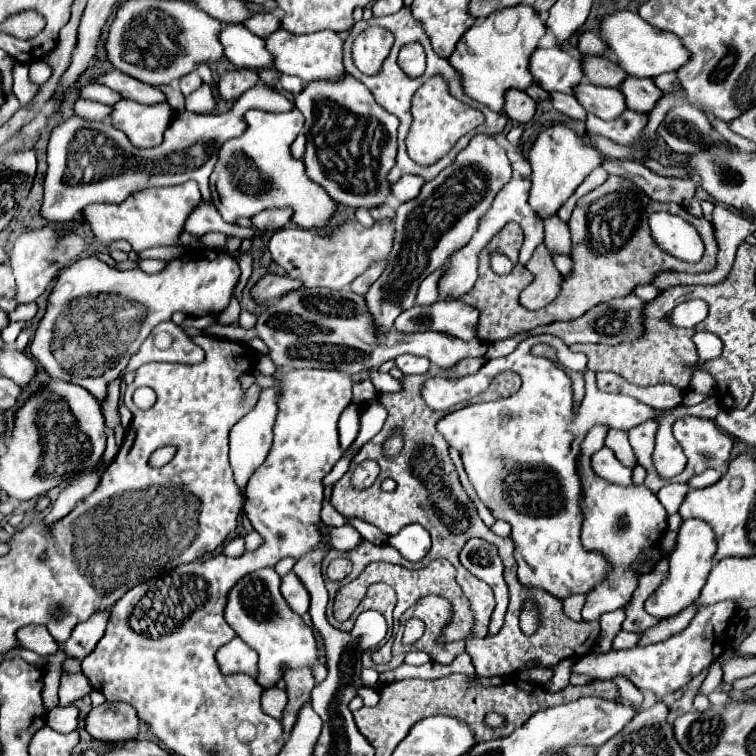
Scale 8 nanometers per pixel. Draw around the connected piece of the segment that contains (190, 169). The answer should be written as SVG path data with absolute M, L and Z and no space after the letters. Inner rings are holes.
M262 84L244 92L234 108L226 114L194 114L180 112L164 132L164 142L156 148L140 150L134 148L128 136L114 128L110 120L92 122L80 116L72 116L52 130L48 142L48 172L44 178L44 202L40 216L48 224L70 222L88 204L94 202L122 202L132 192L152 188L152 186L172 186L186 180L196 180L200 186L202 200L210 202L208 178L216 166L220 144L230 138L244 134L244 112L250 108L260 108L266 112L286 112L292 108L274 86ZM84 170L98 170L98 180L84 180Z

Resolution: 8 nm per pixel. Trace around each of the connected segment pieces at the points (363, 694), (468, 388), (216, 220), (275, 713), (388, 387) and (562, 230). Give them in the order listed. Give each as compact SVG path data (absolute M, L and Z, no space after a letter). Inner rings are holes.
M362 687L357 690L357 694L363 699L366 706L376 706L380 699L379 693L370 688Z
M482 366L476 374L468 374L462 378L444 378L444 376L434 376L424 382L422 396L424 402L432 410L450 410L458 402L466 402L474 398L476 394L486 390L490 380L498 374L498 368L494 366Z
M200 204L192 216L188 218L188 224L184 226L184 230L188 234L194 234L194 236L202 236L206 232L222 232L222 234L228 234L228 236L238 236L238 238L256 238L260 237L259 231L251 228L240 228L240 226L234 226L234 224L228 224L220 218L220 214L216 212L214 204Z
M270 688L270 690L264 690L262 694L262 708L266 714L270 714L273 718L281 720L282 710L288 702L288 696L284 690L278 690L278 688Z
M370 370L370 380L378 392L396 392L400 390L400 380L392 378L390 374L382 374L378 370Z
M556 214L548 216L548 220L544 220L544 228L546 228L546 248L552 252L570 254L568 226Z

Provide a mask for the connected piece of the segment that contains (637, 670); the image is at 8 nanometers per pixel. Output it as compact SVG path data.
M732 600L704 606L696 612L696 616L686 626L686 630L682 630L676 636L664 642L638 646L632 650L620 650L620 652L610 650L604 654L588 654L580 658L578 664L574 664L572 672L584 672L594 680L612 680L616 676L622 676L630 680L638 690L648 690L656 694L656 698L662 698L664 694L676 692L682 686L686 686L696 674L702 672L702 668L710 666L724 652L726 626L734 610L736 610L736 604Z

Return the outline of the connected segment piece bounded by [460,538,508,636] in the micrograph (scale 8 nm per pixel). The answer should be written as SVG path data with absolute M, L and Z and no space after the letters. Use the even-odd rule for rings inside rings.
M472 538L466 542L466 546L460 552L460 562L464 564L464 568L468 572L472 572L476 578L484 580L496 596L496 608L492 612L490 618L490 628L488 628L488 636L494 636L500 632L502 622L504 622L504 612L508 606L508 586L504 582L502 576L502 560L498 556L498 550L494 544L480 540L480 538Z

